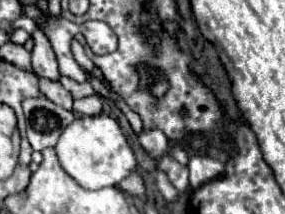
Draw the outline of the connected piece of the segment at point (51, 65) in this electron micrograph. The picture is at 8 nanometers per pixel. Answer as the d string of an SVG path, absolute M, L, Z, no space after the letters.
M37 29L33 33L33 39L35 39L35 47L31 53L31 65L33 65L35 75L51 79L51 81L59 81L61 73L57 69L57 59L49 45L49 39L45 37L45 33L41 29Z

